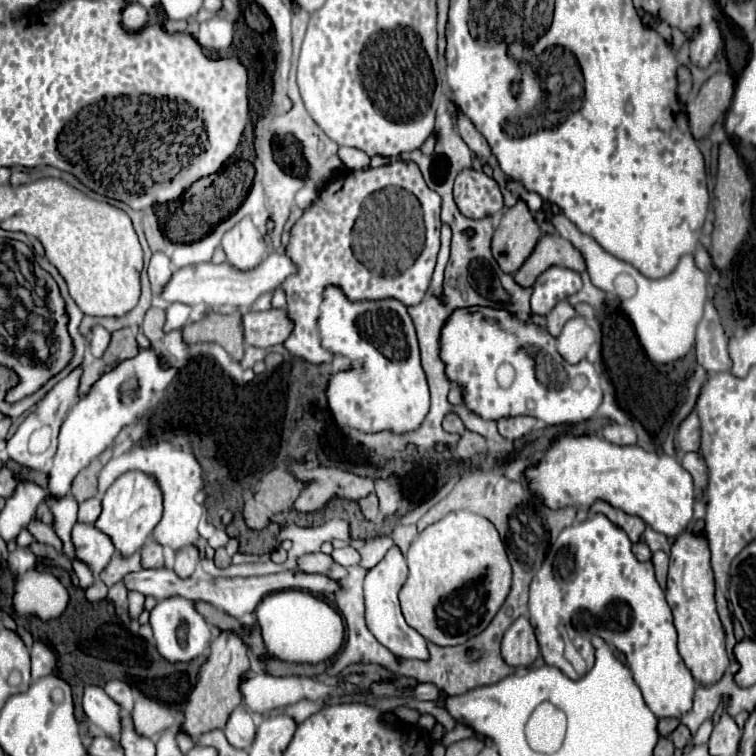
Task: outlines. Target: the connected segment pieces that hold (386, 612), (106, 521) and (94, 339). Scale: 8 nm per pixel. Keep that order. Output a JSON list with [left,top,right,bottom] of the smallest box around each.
[[365,545,427,659],[93,471,163,557],[89,325,111,357]]

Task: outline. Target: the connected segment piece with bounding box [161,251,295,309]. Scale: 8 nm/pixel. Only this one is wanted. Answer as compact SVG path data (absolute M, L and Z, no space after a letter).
M273 251L271 255L267 255L261 265L257 265L257 269L249 269L249 271L239 271L233 269L233 265L225 263L199 263L199 265L187 265L181 269L173 271L173 277L167 281L165 289L161 291L161 299L167 303L185 303L185 305L211 305L217 309L249 309L251 303L263 295L269 293L273 289L277 289L283 279L287 275L295 273L295 265L291 263L291 259L287 255L281 255L277 251Z

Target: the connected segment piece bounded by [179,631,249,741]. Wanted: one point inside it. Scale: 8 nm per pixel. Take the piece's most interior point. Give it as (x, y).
(215, 695)

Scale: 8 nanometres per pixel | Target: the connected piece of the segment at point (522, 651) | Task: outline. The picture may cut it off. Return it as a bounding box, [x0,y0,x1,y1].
[501,617,539,667]

